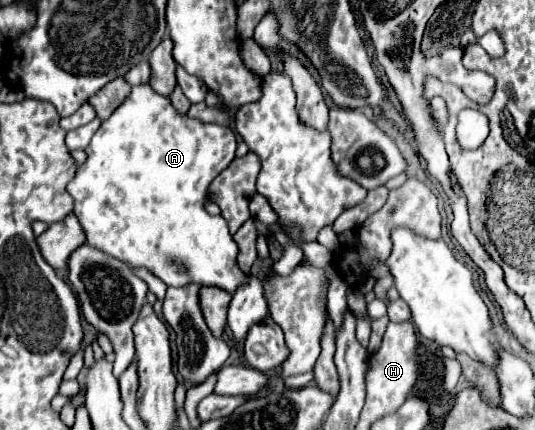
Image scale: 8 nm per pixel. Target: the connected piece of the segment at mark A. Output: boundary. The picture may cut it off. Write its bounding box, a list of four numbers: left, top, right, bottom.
[67,83,247,293]

